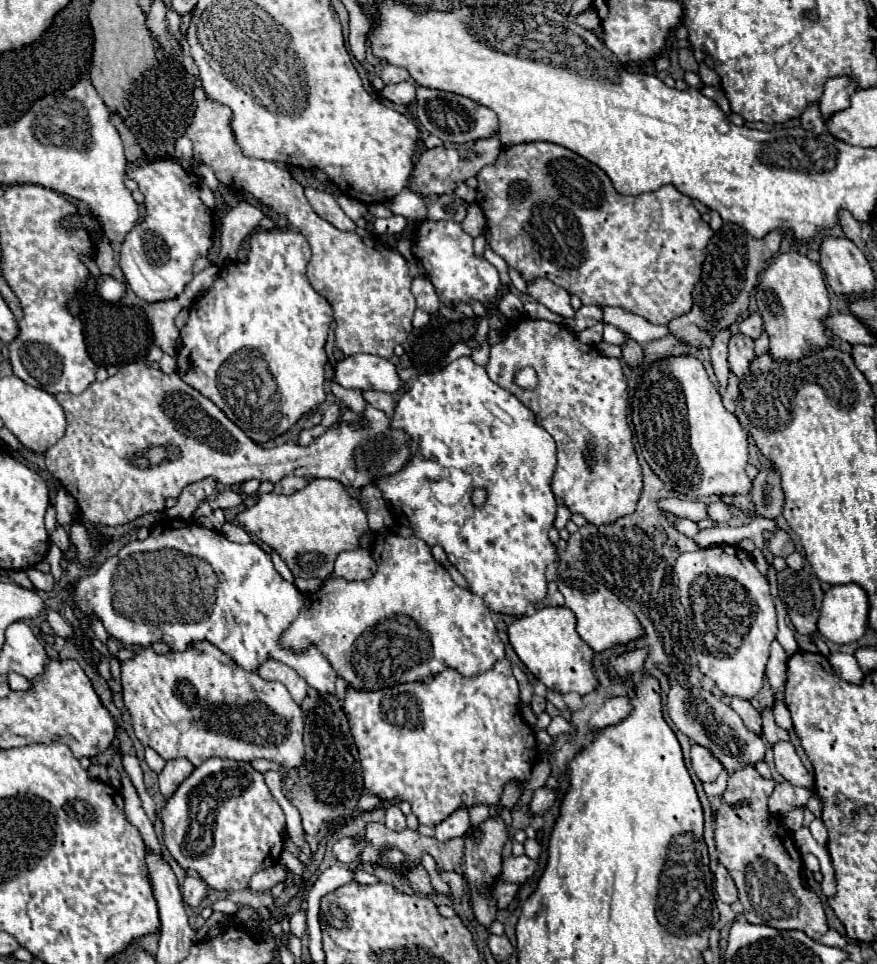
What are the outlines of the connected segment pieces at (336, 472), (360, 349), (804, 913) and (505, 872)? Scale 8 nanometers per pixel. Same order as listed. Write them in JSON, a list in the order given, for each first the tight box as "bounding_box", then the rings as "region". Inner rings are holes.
[{"bounding_box":[44,363,412,531],"region":[[[128,363],[104,383],[92,383],[80,395],[58,393],[56,401],[66,413],[68,429],[66,435],[44,453],[46,469],[60,479],[66,491],[78,501],[82,523],[90,531],[94,531],[94,523],[116,527],[130,523],[148,511],[164,511],[164,501],[168,497],[176,497],[188,483],[206,477],[212,477],[222,485],[238,485],[251,479],[278,483],[288,475],[304,479],[332,477],[342,481],[348,489],[362,489],[368,483],[376,483],[378,479],[400,471],[412,455],[410,435],[394,429],[392,445],[390,419],[384,411],[378,411],[372,405],[366,405],[364,413],[344,407],[338,423],[306,447],[298,447],[294,443],[284,443],[272,449],[260,447],[246,437],[210,399],[186,385],[176,373],[166,375],[158,367],[150,367],[146,363]],[[362,419],[368,423],[366,427],[358,427]]]},{"bounding_box":[186,85,416,359],"region":[[[192,85],[192,97],[196,109],[186,137],[194,145],[194,159],[212,167],[220,183],[246,191],[272,211],[286,215],[288,221],[308,239],[312,257],[308,261],[306,277],[314,291],[332,305],[334,321],[338,323],[334,329],[334,347],[344,355],[370,353],[390,359],[394,355],[394,347],[404,343],[412,331],[412,315],[416,311],[416,303],[410,293],[412,277],[408,275],[408,263],[404,257],[398,255],[398,251],[388,249],[378,239],[360,237],[354,231],[340,231],[318,217],[304,197],[304,187],[290,175],[288,169],[242,155],[240,145],[232,135],[230,107],[210,99],[198,85]]]},{"bounding_box":[714,767,828,941],"region":[[[744,767],[728,777],[728,787],[722,795],[724,801],[716,813],[714,827],[720,863],[732,875],[744,907],[744,917],[750,923],[766,923],[774,929],[798,929],[810,939],[820,941],[828,931],[822,903],[802,881],[802,859],[792,841],[792,833],[778,825],[766,807],[774,787],[776,781],[762,779],[754,767]],[[736,801],[746,801],[746,805],[732,809],[732,803]]]},{"bounding_box":[500,855,538,883],"region":[[[526,855],[508,857],[508,859],[504,859],[500,881],[508,881],[508,883],[524,883],[528,877],[534,875],[536,869],[538,869],[538,861],[526,857]]]}]

